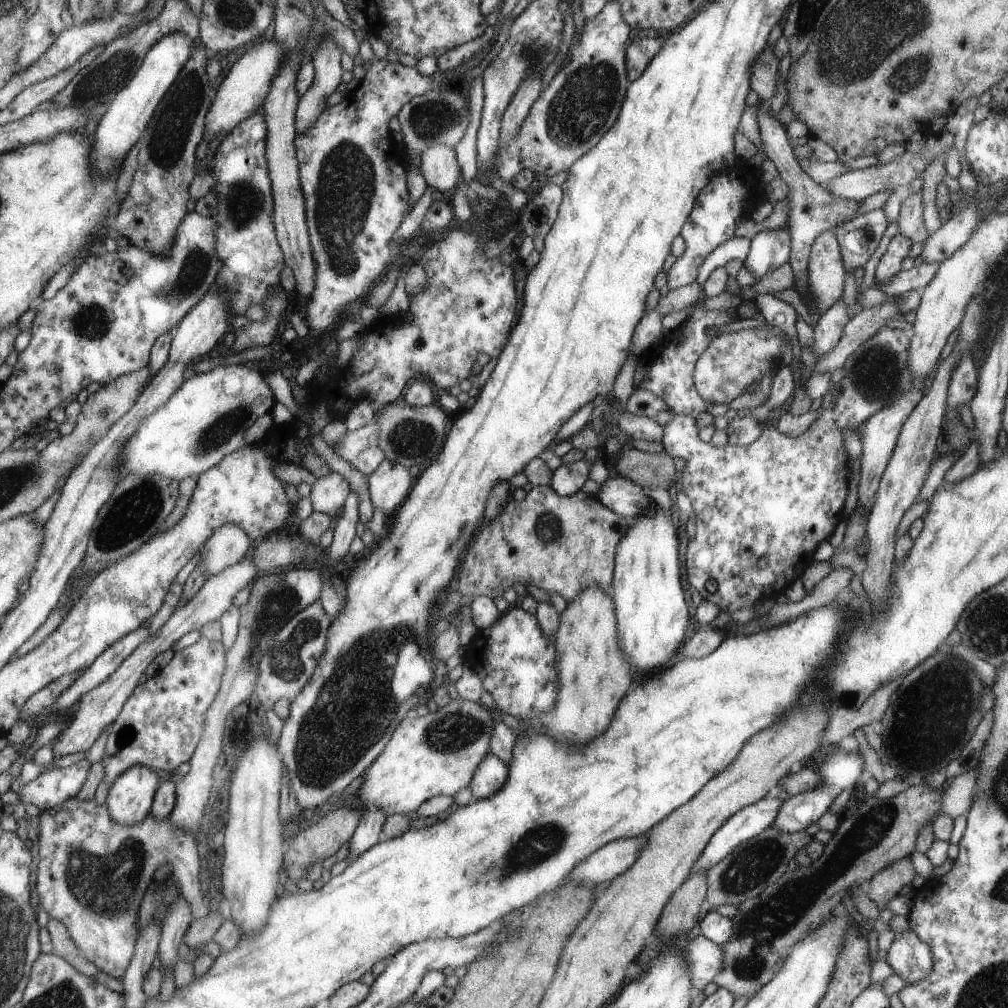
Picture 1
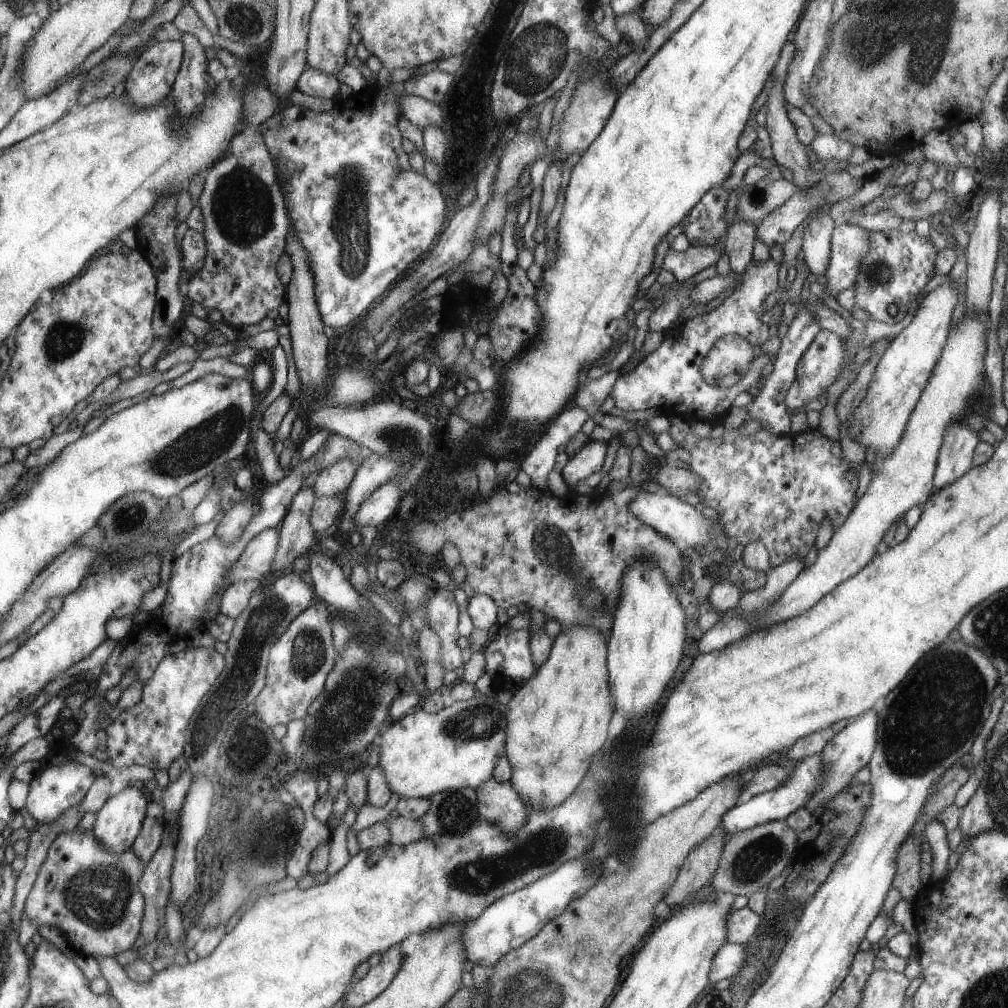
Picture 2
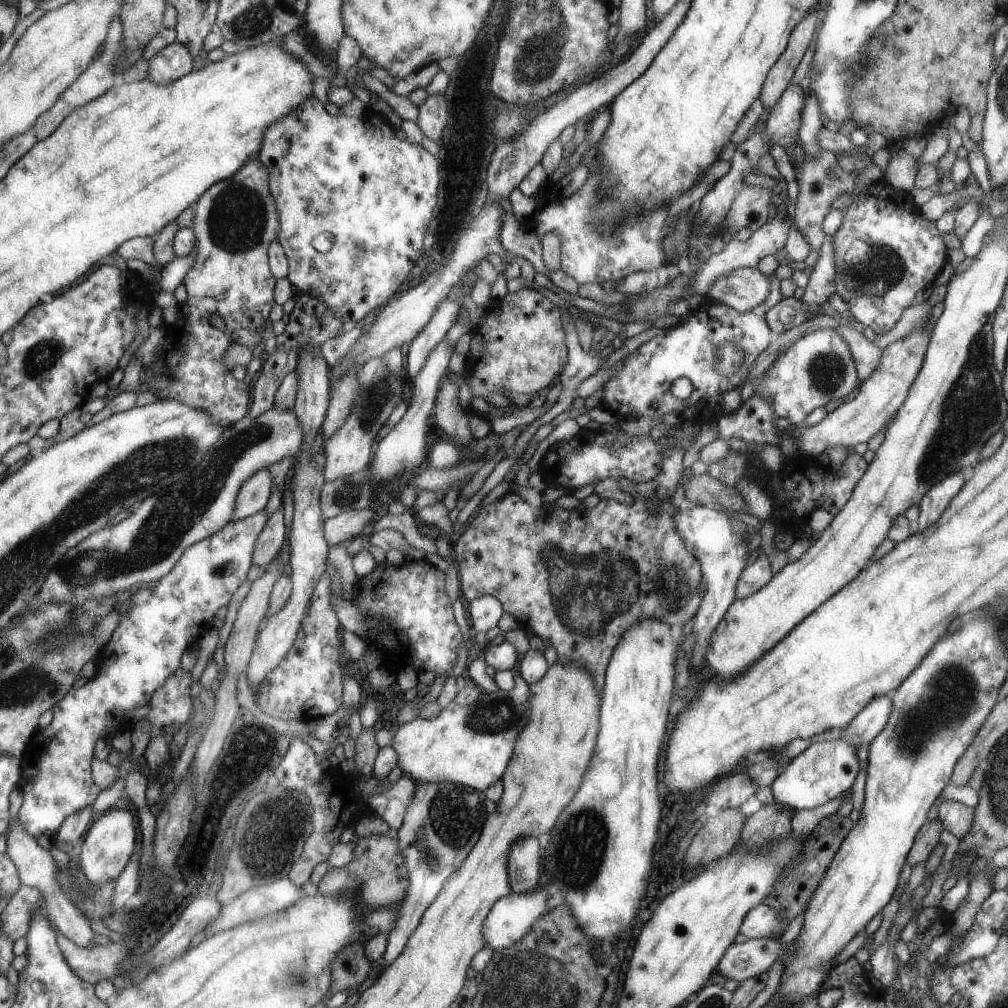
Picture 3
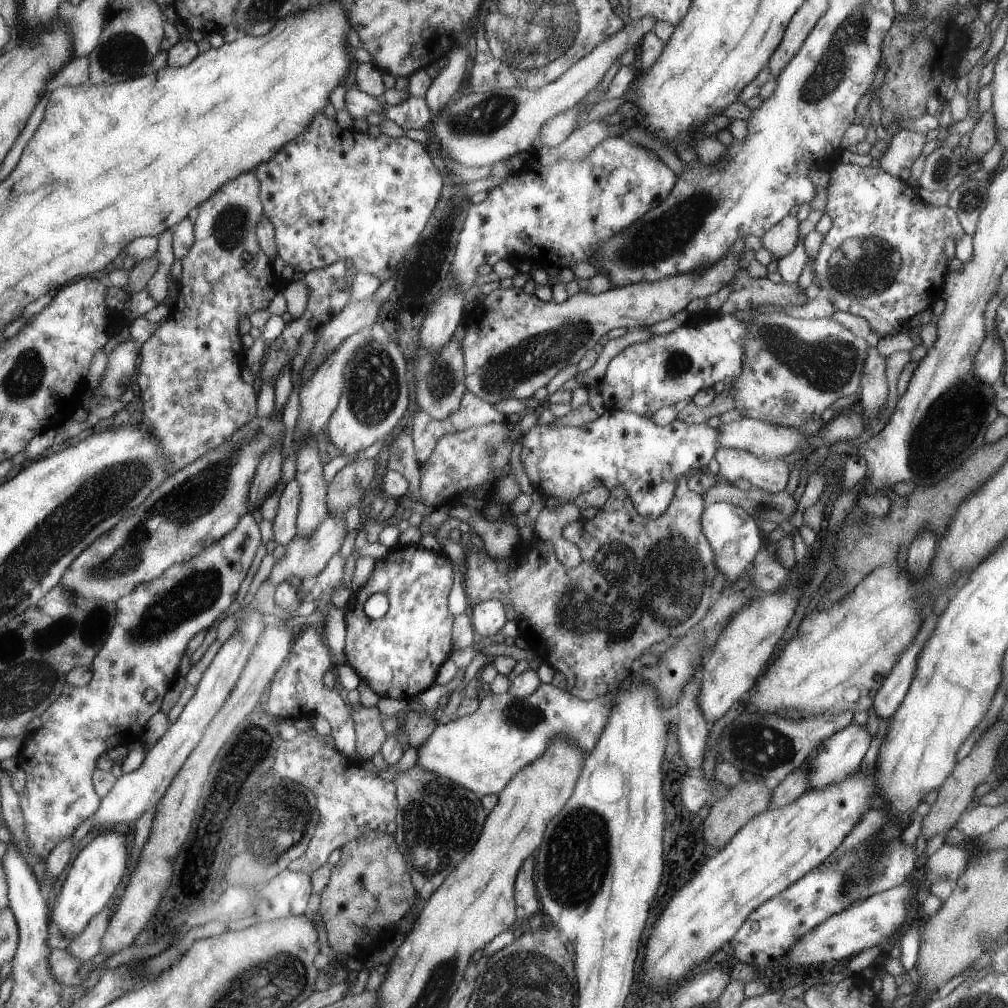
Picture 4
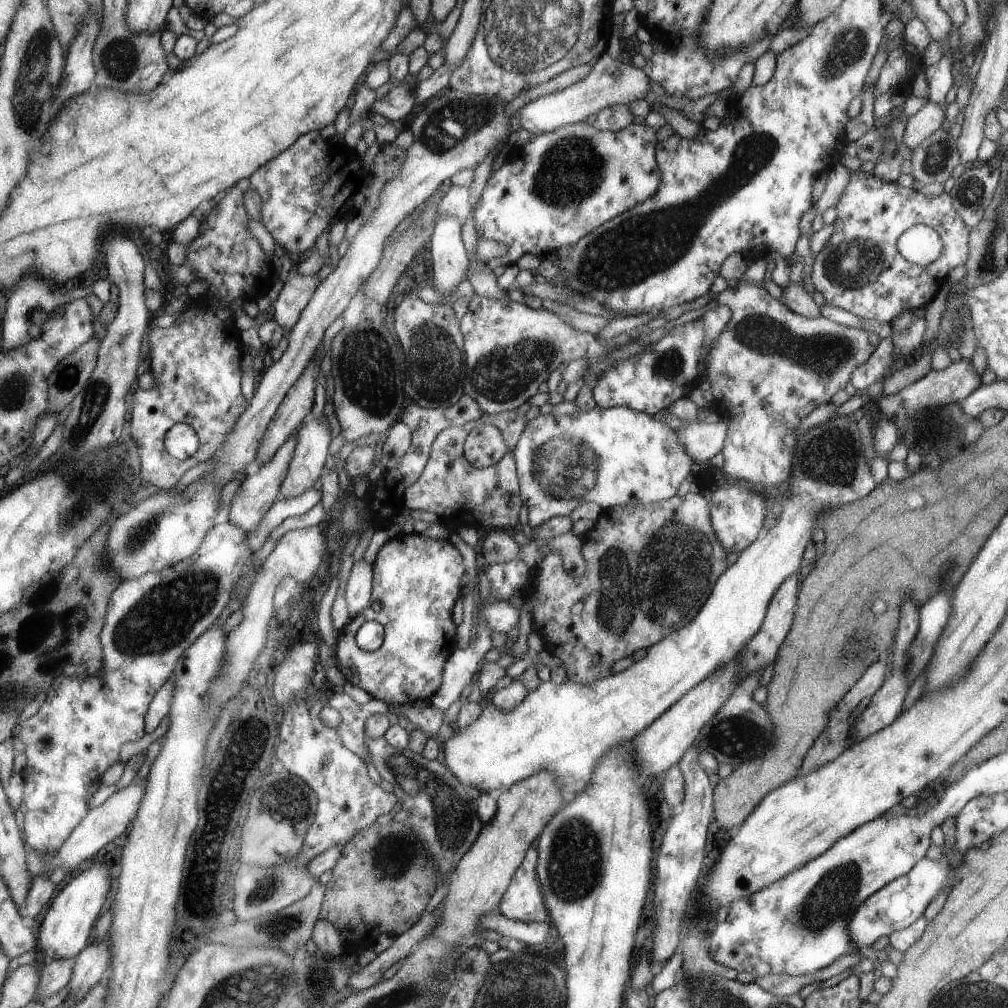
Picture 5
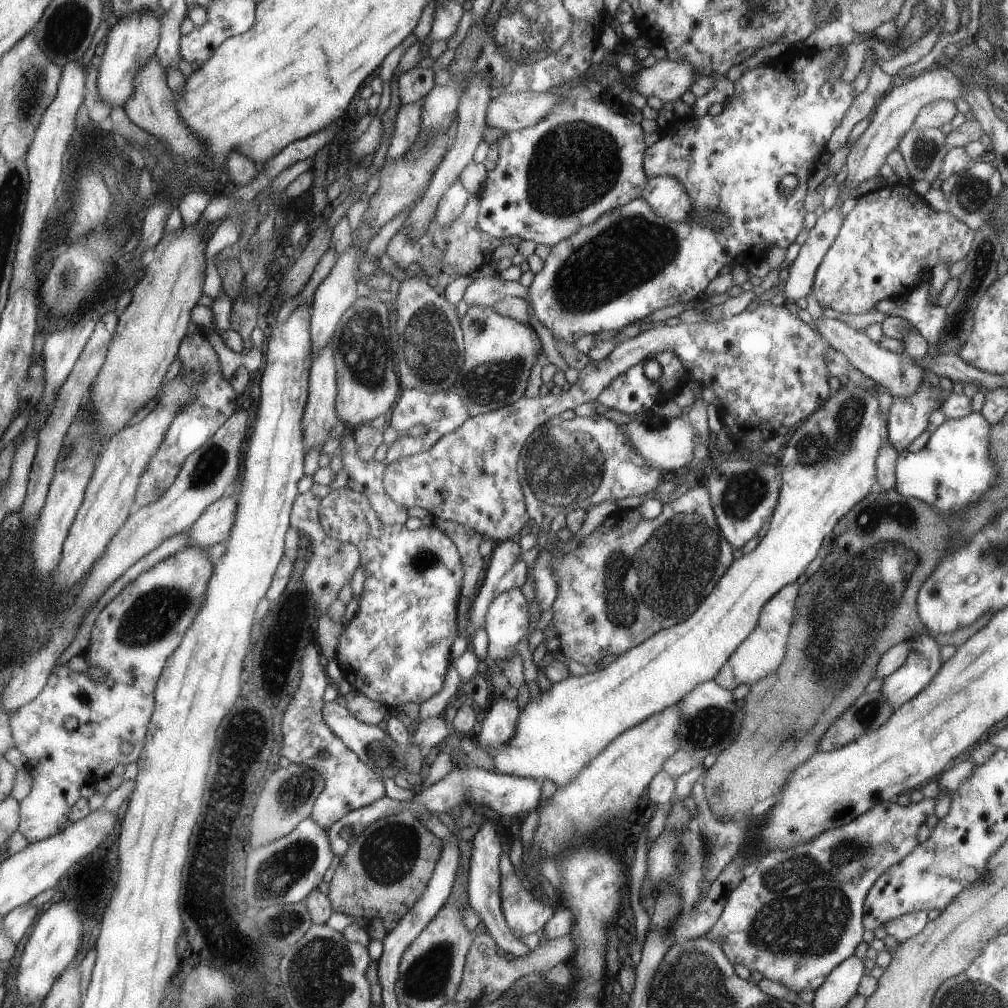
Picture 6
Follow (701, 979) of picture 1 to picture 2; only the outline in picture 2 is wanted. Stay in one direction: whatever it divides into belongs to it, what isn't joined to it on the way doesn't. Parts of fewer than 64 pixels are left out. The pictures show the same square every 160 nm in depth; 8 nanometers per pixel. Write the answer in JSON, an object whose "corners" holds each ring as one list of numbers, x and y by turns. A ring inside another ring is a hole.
{"corners":[[725,942,717,950,710,964,710,981,715,983,723,978,729,978,732,974,742,969,746,961,746,947,743,944]]}

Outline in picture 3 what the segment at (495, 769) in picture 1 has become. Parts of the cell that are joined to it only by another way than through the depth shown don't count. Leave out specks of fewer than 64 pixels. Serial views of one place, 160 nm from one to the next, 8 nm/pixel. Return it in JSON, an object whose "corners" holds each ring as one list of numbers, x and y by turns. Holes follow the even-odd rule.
{"corners":[[538,837,523,838,523,842,515,842,515,846,511,848,506,862,511,891,522,893,531,890,539,881,539,865,542,861,541,844,539,843,540,838]]}

